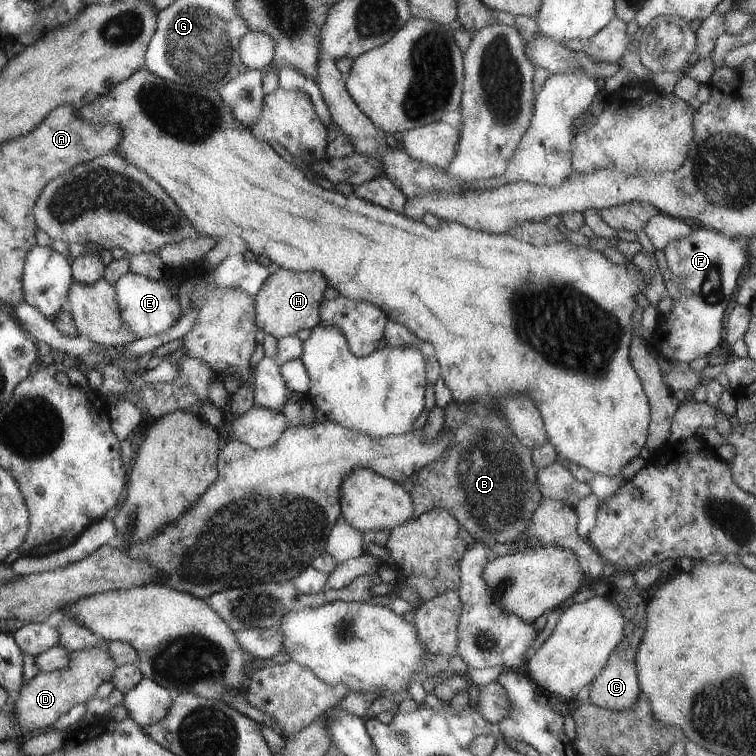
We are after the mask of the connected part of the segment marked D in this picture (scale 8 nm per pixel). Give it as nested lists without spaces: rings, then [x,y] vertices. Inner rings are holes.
[[[107,646],[69,652],[69,662],[65,662],[59,670],[47,673],[37,671],[27,684],[20,686],[17,690],[17,698],[13,702],[13,724],[17,726],[20,734],[31,730],[47,729],[69,708],[83,704],[95,695],[97,686],[110,680],[115,667],[113,660],[109,658]]]

